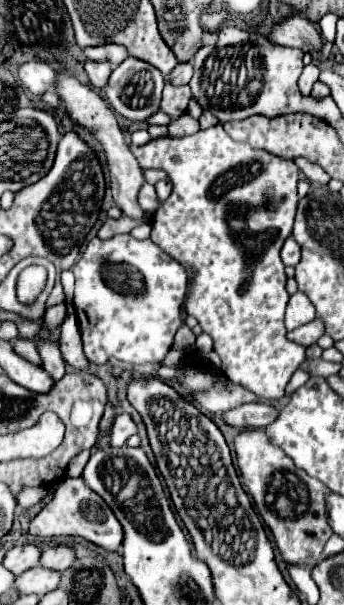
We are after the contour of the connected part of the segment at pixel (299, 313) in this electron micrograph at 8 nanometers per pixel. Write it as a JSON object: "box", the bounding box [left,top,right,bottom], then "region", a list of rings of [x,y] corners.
{"box":[286,292,315,328],"region":[[[296,292],[290,296],[290,302],[286,306],[286,328],[298,328],[302,324],[308,324],[315,319],[315,308],[310,304],[310,300],[302,294]]]}

